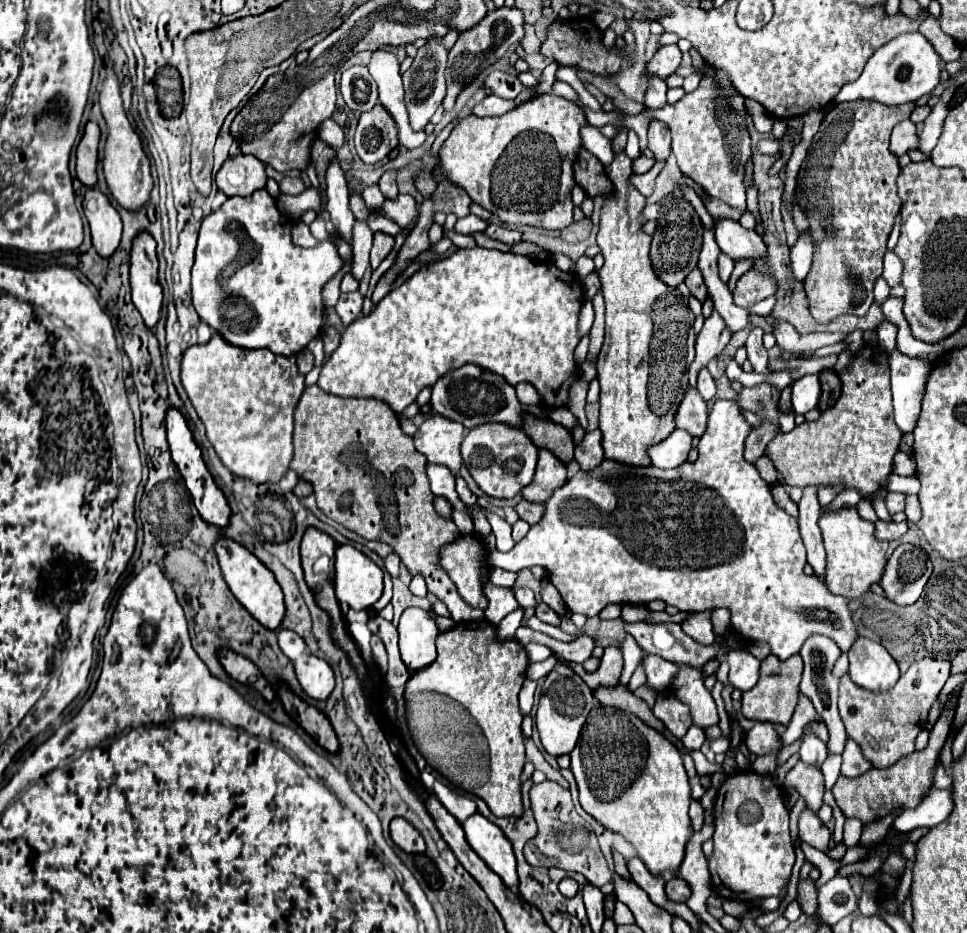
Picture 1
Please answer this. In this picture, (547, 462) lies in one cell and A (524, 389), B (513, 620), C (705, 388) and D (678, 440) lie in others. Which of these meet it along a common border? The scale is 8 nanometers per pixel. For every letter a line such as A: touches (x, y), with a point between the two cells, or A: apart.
A: apart
B: apart
C: apart
D: apart

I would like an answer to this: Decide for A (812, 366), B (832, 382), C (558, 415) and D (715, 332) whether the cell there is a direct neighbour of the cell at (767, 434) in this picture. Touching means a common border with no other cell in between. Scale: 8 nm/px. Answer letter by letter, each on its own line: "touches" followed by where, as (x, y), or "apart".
A: apart
B: apart
C: apart
D: apart

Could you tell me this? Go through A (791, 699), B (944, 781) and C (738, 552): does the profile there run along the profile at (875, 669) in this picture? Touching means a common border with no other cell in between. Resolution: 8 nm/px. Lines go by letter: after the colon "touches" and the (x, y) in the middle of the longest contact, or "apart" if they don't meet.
A: apart
B: apart
C: touches (853, 643)

